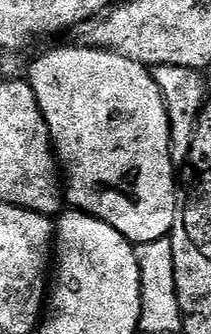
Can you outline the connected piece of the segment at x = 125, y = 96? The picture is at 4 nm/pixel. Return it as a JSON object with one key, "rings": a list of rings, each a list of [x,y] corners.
{"rings":[[[54,49],[30,65],[28,80],[48,123],[71,210],[87,213],[120,231],[135,246],[169,238],[178,210],[179,182],[170,154],[170,120],[153,72],[107,49]]]}

